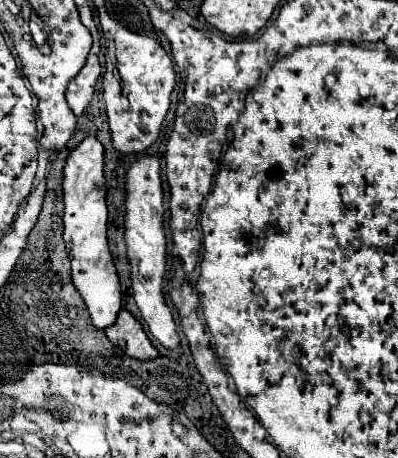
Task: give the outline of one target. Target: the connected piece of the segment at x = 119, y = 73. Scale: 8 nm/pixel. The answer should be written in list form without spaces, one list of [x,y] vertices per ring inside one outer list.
[[[101,16],[101,20],[101,28],[107,30],[115,42],[117,58],[117,70],[113,68],[113,64],[109,64],[107,72],[103,74],[103,98],[113,146],[123,154],[141,154],[157,140],[161,124],[169,110],[169,96],[175,86],[173,62],[155,38],[135,34],[115,20],[109,20],[107,16]]]

